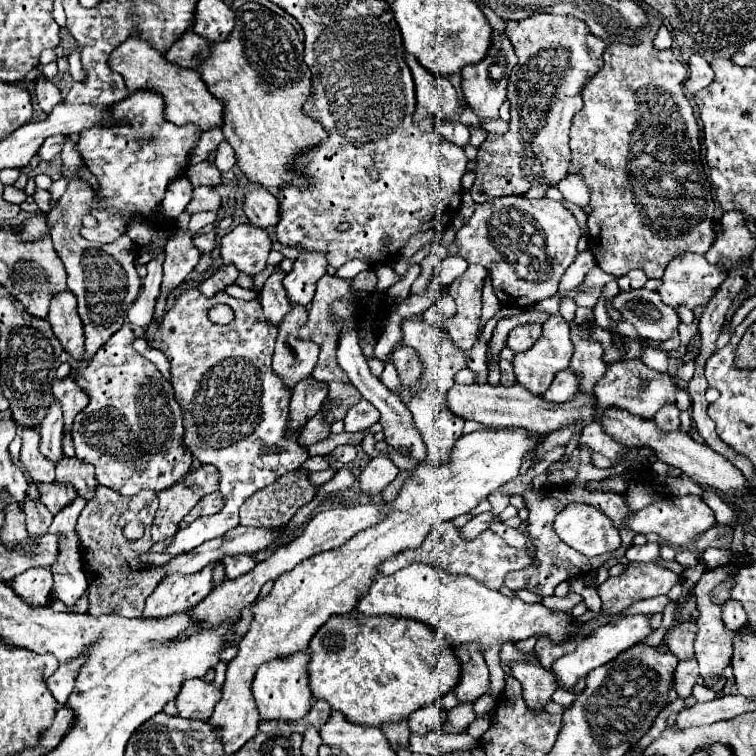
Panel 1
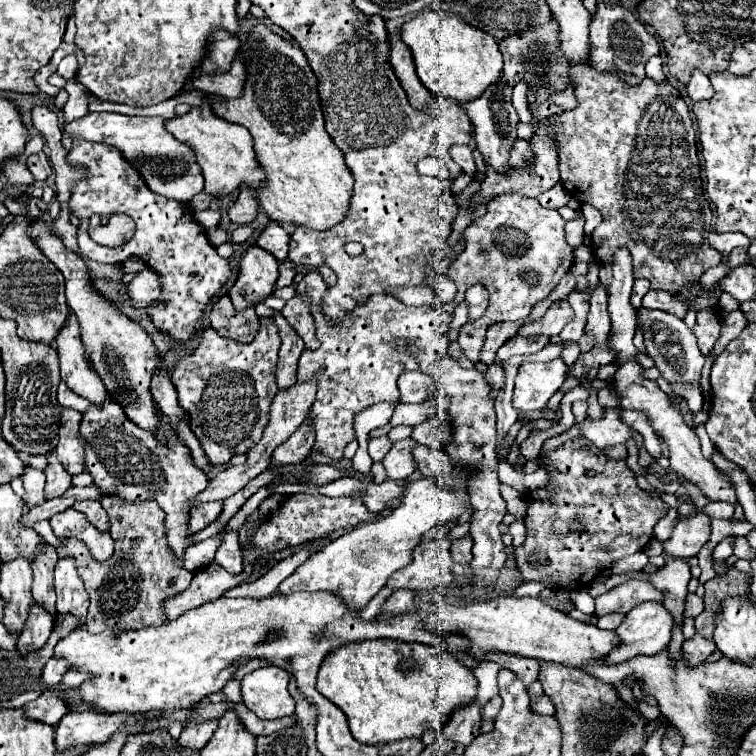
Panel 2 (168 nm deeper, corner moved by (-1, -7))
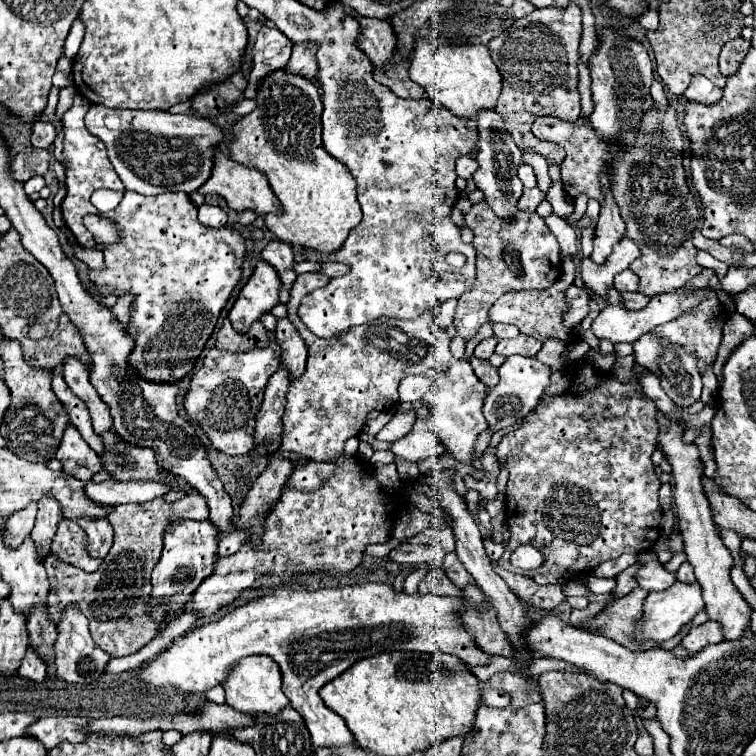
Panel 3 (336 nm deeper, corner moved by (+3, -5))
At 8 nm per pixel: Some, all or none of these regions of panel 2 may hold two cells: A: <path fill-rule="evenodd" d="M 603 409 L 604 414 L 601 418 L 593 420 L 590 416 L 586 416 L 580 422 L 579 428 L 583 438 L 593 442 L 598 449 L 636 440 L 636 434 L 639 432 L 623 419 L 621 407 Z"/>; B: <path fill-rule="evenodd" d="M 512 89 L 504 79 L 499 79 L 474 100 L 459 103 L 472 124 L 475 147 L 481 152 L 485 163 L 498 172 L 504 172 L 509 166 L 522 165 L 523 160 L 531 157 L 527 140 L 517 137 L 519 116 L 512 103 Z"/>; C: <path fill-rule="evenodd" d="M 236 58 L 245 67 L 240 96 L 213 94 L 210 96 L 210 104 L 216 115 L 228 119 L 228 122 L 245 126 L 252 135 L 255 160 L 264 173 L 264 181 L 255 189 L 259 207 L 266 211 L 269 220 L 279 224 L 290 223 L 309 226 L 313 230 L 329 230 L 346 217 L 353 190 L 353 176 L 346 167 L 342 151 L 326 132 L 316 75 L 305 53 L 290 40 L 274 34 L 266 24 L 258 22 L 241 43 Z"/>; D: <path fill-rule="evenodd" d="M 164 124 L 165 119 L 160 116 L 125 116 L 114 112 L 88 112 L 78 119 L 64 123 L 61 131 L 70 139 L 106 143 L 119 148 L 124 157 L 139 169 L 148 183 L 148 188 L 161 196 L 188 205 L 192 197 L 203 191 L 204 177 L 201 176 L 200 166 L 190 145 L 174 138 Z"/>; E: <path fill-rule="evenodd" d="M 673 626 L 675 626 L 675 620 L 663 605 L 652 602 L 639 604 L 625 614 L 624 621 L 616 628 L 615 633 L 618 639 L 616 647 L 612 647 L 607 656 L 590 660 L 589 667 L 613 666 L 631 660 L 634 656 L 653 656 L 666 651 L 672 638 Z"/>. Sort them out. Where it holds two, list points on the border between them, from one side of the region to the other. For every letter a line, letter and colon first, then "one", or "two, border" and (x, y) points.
A: one
B: two, border (517, 137), (512, 142), (508, 151), (508, 162), (510, 165)
C: one
D: one
E: one

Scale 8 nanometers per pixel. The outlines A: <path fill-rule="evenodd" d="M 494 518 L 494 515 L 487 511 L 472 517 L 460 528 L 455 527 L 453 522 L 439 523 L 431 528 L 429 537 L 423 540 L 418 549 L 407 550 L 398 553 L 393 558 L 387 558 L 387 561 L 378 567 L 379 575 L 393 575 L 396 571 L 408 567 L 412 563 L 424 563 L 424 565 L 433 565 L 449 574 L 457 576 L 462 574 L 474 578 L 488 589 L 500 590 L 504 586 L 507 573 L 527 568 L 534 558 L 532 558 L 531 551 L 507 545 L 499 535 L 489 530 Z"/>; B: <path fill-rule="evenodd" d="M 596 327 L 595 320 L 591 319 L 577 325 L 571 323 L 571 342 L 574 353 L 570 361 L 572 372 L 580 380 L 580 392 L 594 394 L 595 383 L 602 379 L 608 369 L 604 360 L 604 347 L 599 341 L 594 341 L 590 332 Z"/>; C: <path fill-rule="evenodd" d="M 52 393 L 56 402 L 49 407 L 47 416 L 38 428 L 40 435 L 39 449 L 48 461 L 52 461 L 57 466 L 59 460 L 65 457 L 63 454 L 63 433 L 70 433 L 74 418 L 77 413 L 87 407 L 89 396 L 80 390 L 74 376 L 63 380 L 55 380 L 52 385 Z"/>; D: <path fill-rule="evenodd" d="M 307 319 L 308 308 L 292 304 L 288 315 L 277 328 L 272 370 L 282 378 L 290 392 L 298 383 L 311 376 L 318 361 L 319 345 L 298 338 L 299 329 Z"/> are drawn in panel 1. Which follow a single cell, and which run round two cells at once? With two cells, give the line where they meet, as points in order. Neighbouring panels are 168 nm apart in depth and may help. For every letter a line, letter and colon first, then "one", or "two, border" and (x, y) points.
A: two, border (460, 528), (459, 534), (465, 540), (471, 540), (487, 528)
B: one
C: two, border (56, 402), (61, 410), (62, 428), (64, 431)
D: one

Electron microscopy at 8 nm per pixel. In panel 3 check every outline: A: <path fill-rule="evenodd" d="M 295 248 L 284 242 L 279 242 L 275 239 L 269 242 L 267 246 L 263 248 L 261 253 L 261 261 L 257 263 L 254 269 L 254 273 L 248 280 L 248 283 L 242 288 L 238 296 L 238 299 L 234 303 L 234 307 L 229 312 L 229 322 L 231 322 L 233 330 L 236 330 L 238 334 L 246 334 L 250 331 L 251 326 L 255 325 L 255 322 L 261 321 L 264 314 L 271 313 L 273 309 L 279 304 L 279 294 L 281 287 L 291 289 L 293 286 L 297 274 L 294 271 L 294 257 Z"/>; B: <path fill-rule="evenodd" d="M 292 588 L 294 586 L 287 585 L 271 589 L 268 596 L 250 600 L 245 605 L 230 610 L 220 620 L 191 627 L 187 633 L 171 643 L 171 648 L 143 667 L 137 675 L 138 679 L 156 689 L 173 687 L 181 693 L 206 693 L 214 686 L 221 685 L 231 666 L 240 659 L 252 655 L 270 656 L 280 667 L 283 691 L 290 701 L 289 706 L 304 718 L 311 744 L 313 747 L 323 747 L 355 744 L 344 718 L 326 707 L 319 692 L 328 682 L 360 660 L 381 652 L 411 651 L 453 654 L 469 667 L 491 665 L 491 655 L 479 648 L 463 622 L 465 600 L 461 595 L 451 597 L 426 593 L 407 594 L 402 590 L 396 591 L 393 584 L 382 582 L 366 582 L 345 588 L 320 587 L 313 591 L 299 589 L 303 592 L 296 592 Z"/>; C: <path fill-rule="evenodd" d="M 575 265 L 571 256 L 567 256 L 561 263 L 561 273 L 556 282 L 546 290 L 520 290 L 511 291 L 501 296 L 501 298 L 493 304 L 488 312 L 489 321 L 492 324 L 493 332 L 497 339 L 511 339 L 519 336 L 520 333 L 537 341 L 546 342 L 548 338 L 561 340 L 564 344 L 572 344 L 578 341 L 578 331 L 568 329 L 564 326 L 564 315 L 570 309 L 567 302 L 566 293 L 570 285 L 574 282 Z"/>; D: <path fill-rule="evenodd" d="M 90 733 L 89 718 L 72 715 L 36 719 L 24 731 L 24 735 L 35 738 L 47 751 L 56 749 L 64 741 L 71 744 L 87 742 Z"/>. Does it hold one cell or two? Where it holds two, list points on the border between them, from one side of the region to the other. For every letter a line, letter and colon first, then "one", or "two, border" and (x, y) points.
A: two, border (261, 261), (265, 261), (273, 269), (282, 286)
B: one
C: two, border (490, 322), (510, 323), (520, 332)
D: one

